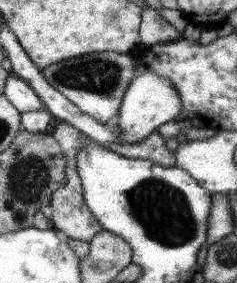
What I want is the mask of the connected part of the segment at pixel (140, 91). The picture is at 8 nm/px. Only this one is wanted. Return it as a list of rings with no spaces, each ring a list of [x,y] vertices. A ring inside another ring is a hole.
[[[155,73],[135,74],[119,105],[116,117],[119,137],[115,139],[115,142],[119,144],[139,143],[151,132],[163,126],[163,123],[174,119],[179,111],[181,111],[181,98],[167,79]]]

